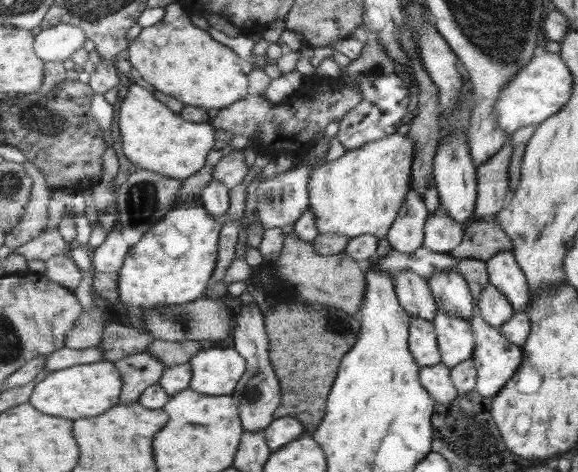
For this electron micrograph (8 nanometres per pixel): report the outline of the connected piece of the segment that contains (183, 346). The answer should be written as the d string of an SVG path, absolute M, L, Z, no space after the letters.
M154 339L147 345L145 352L157 356L165 368L187 363L199 351L203 350L199 341L167 341Z

